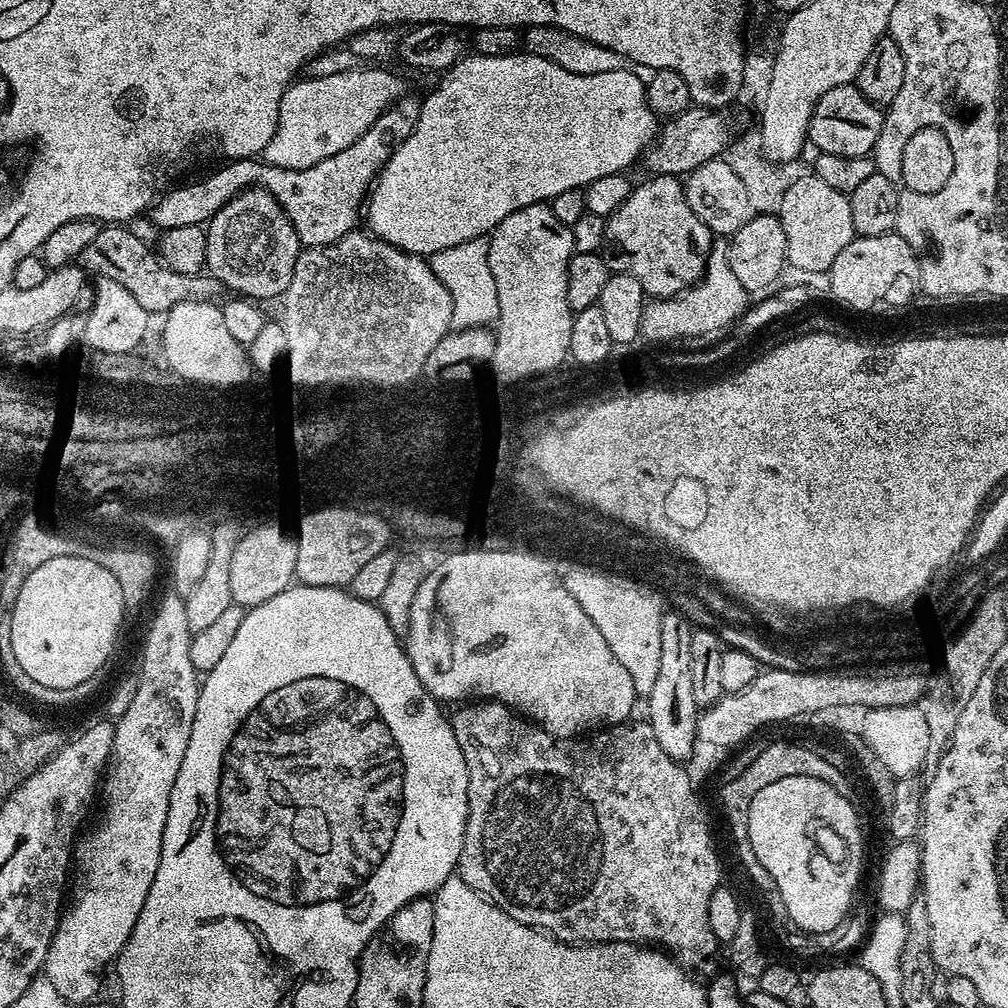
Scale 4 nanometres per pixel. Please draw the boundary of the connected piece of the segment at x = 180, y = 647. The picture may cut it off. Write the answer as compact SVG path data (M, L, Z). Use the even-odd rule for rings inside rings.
M177 595L157 603L154 610L156 617L148 628L144 653L140 656L137 693L130 708L115 721L112 755L102 780L104 809L96 825L88 833L85 831L74 845L74 883L70 888L70 903L63 909L60 924L44 959L43 979L48 980L50 986L54 986L54 990L58 990L58 994L62 994L62 998L73 1006L88 1004L99 994L100 975L104 967L107 964L109 967L120 955L134 930L134 922L138 922L138 914L142 914L146 894L150 894L154 874L158 874L158 858L162 858L162 834L166 830L170 790L174 790L174 778L178 778L182 758L186 758L186 746L190 746L190 730L198 710L201 681L190 662L193 632L186 626L183 599Z

